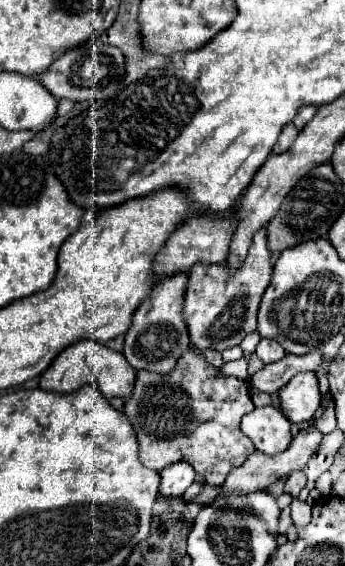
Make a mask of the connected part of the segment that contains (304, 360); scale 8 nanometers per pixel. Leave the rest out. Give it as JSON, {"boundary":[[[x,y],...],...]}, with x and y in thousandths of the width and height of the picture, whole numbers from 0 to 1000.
{"boundary":[[[910,617],[887,627],[829,627],[806,641],[765,645],[730,666],[730,684],[765,694],[800,694],[823,684],[852,663],[922,655],[933,645],[933,617]]]}

